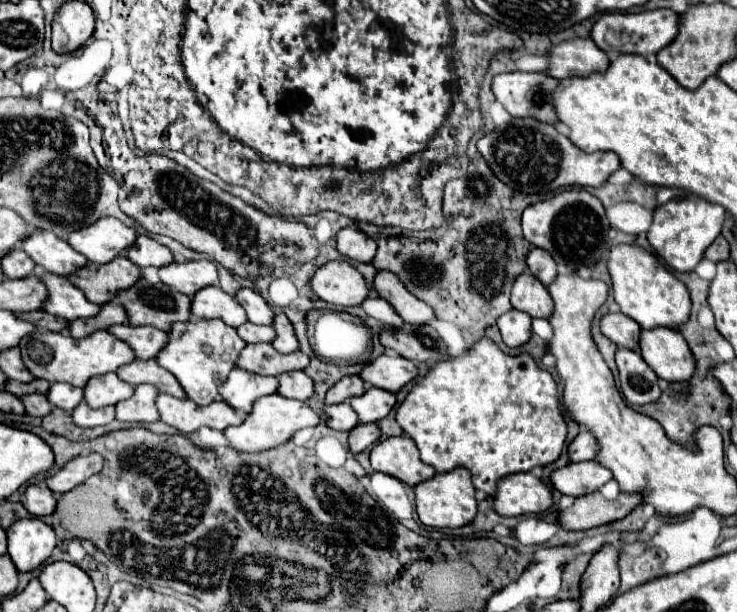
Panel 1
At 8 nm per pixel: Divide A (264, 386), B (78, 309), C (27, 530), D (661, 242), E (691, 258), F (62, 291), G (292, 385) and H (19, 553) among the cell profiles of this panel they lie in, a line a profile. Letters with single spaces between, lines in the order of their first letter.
A
B F
C H
D E
G

